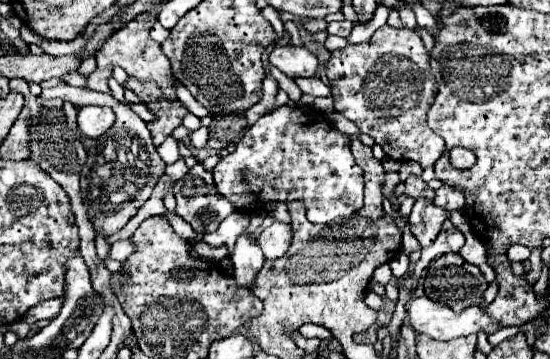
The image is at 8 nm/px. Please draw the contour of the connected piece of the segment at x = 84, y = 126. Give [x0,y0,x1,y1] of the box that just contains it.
[77,107,115,139]

